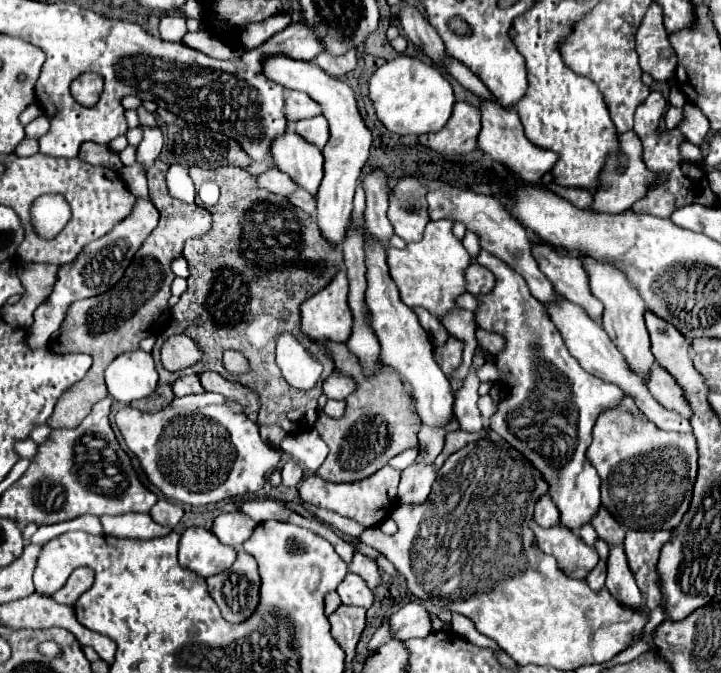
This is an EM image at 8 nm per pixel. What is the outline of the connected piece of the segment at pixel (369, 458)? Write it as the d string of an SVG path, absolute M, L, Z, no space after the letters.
M320 340L320 344L332 356L336 372L350 376L356 382L356 390L346 398L346 412L342 418L318 414L314 426L328 444L330 454L316 474L328 482L356 482L386 466L392 456L416 446L416 430L420 420L412 408L412 396L406 394L402 380L392 370L382 366L374 380L366 380L358 368L358 358L346 348L346 344L332 340Z

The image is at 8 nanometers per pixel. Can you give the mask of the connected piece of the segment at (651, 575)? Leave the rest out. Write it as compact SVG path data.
M630 530L626 534L624 550L628 556L630 570L646 602L646 610L654 610L662 598L658 588L658 578L656 578L656 562L658 562L660 548L668 542L668 538L670 532L666 530L658 530L658 532Z

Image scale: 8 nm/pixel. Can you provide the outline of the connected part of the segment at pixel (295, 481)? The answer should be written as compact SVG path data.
M284 464L282 466L282 484L284 486L298 486L302 480L302 468L298 464Z

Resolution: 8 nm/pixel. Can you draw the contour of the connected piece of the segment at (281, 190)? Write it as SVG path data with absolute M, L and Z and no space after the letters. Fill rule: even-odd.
M272 166L264 174L260 174L256 182L258 182L258 188L272 192L272 194L284 194L286 196L286 194L298 190L298 188L294 188L294 182L284 172L278 172L276 166Z

